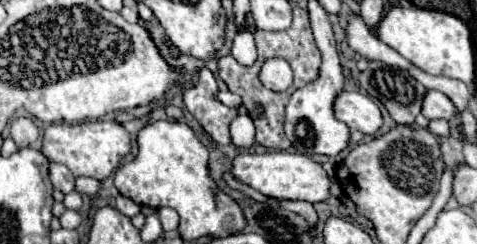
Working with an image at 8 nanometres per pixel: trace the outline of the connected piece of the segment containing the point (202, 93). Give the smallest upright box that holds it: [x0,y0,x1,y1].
[183,68,237,144]

